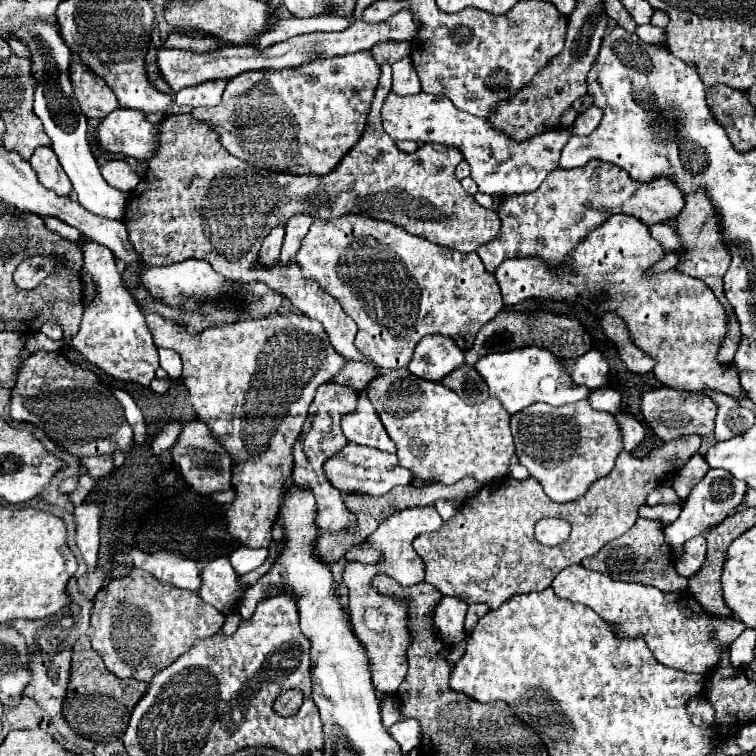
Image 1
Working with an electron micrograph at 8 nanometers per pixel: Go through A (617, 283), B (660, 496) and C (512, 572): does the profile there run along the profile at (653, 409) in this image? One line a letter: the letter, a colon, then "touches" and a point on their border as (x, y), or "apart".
A: touches (681, 389)
B: apart
C: touches (684, 435)

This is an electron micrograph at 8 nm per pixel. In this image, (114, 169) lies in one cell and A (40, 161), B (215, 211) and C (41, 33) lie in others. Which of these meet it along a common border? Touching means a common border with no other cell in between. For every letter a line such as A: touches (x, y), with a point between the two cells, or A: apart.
A: apart
B: touches (136, 186)
C: touches (108, 183)

